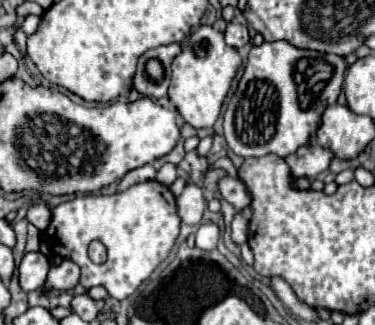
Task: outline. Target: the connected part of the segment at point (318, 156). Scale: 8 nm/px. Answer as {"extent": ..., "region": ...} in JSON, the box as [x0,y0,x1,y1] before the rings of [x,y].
{"extent":[285,144,335,178],"region":[[[307,144],[307,146],[301,146],[295,154],[289,154],[285,160],[291,166],[291,172],[295,178],[299,176],[315,178],[317,174],[329,168],[333,158],[335,154],[329,148],[323,148],[319,144]]]}

